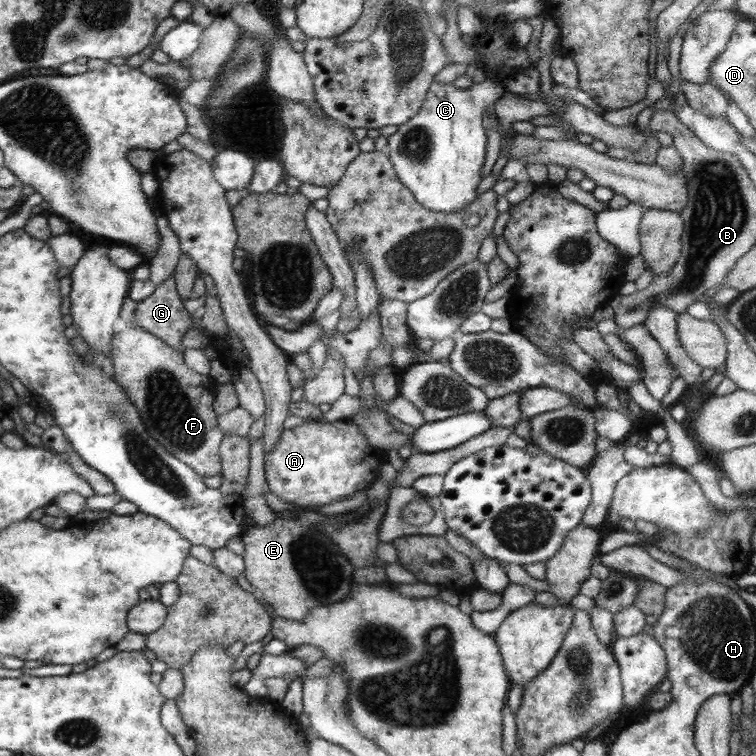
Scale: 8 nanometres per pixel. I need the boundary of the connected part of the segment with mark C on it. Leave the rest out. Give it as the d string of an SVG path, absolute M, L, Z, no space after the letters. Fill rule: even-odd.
M487 79L481 84L465 90L455 88L451 83L436 84L433 82L425 98L424 106L408 122L398 125L395 133L389 135L387 145L389 158L395 168L397 179L412 192L415 200L422 207L442 213L455 213L476 201L475 189L481 178L480 168L485 156L485 133L483 130L483 110L492 107L493 103L501 99L503 85Z

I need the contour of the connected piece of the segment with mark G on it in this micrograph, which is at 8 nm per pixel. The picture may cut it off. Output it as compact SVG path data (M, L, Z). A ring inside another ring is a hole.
M172 277L163 280L147 298L137 303L132 324L163 339L168 346L183 350L181 336L189 328L189 314L177 295Z

